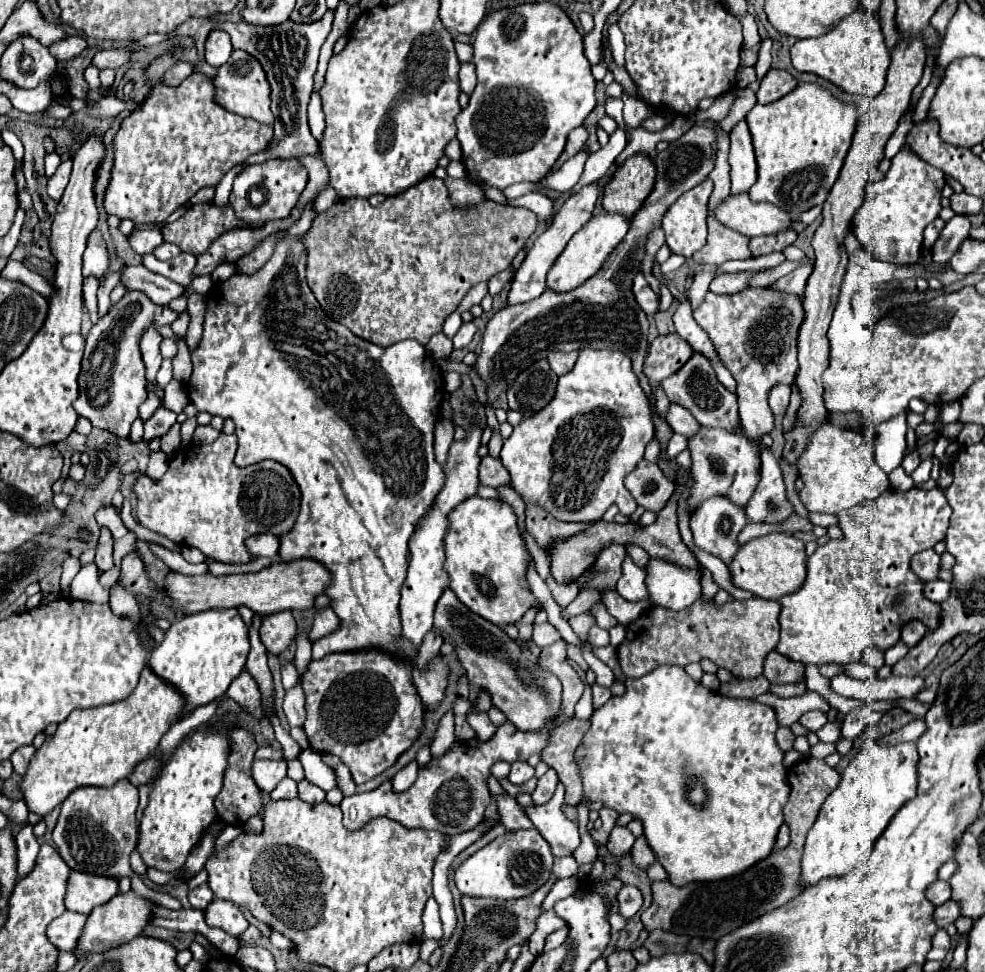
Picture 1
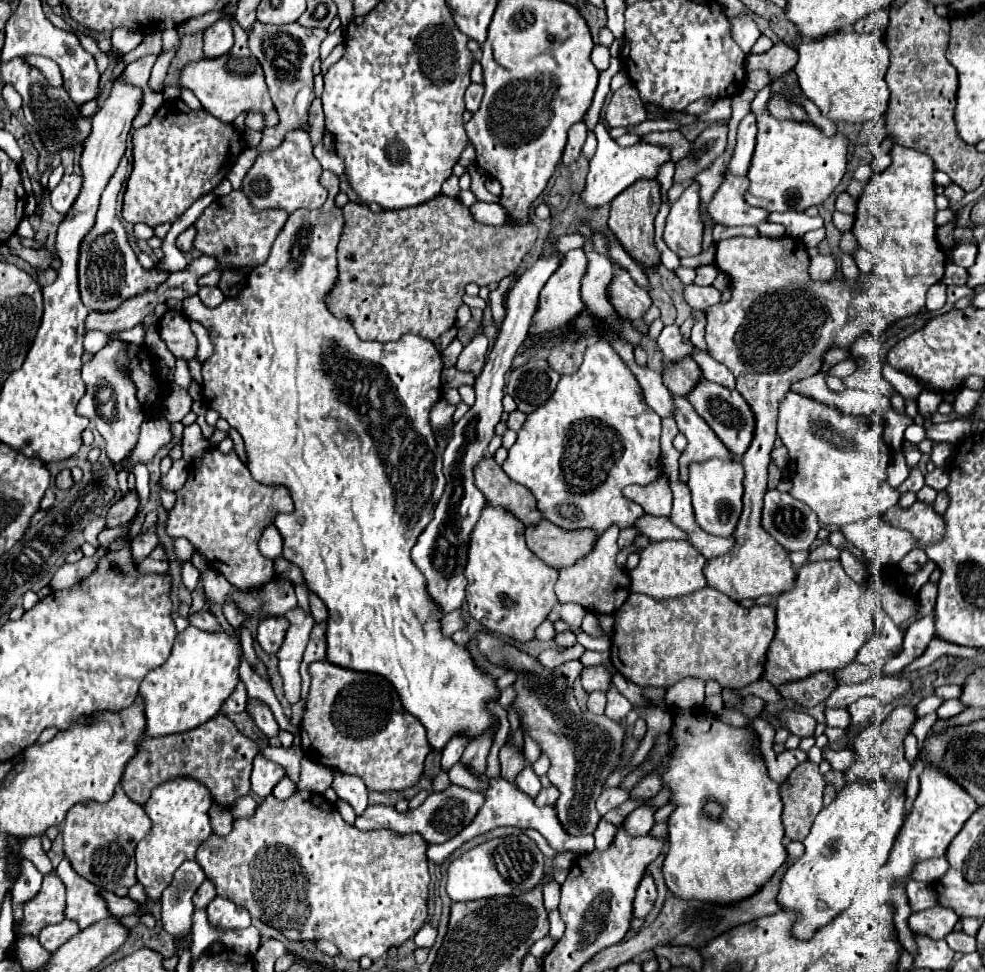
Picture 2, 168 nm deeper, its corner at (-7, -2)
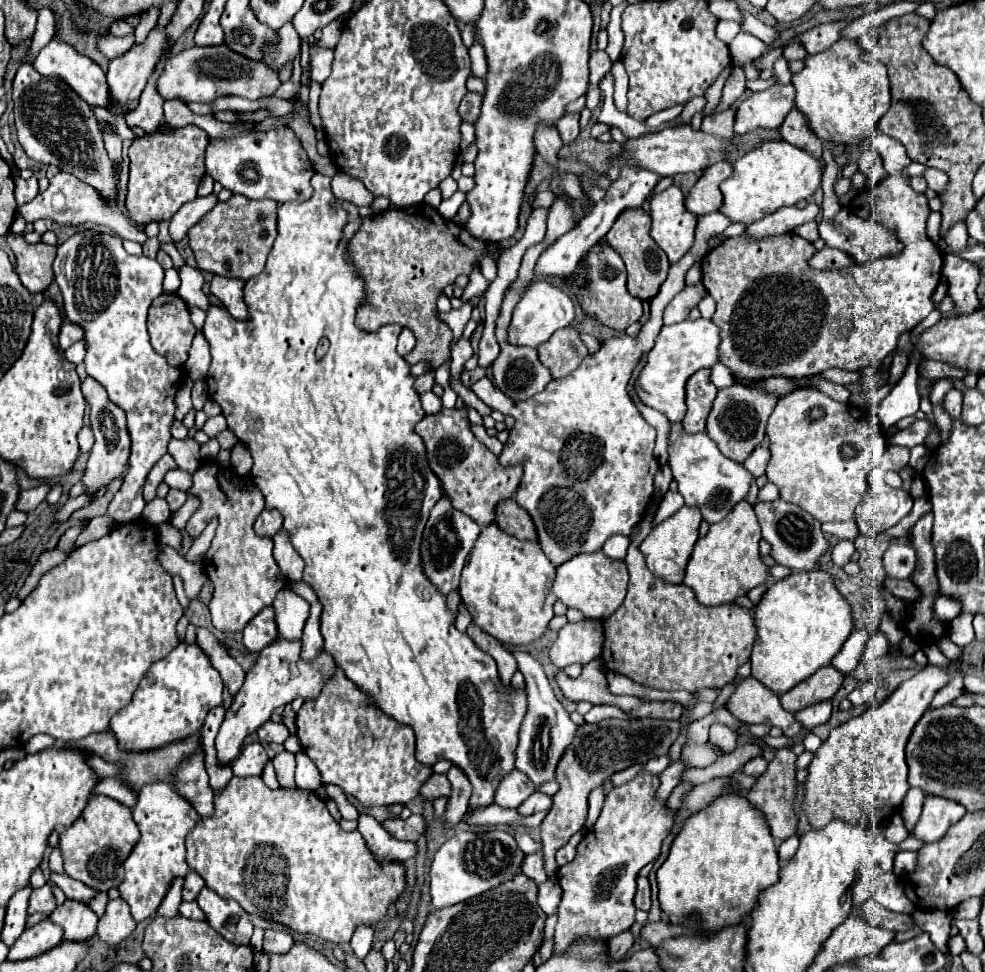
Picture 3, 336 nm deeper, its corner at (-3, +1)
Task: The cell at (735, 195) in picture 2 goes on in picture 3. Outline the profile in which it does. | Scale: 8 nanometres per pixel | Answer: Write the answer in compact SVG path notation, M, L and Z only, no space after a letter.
M717 162L713 166L709 166L699 176L695 186L689 190L689 196L685 198L685 208L697 216L717 212L721 206L719 184L725 178L729 178L731 172L733 172L733 166L729 162Z

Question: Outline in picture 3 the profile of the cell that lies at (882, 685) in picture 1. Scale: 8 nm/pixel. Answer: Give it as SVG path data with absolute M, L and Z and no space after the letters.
M819 702L813 706L807 706L795 714L795 720L805 728L815 728L819 724L825 724L831 716L831 702Z

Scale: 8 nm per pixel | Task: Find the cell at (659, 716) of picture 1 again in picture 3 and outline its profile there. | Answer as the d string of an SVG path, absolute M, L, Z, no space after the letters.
M731 792L719 796L713 804L705 810L693 814L683 824L679 836L673 840L667 860L657 870L657 884L659 884L659 904L663 914L673 924L685 924L691 914L699 914L703 920L697 932L713 934L723 930L725 926L737 926L743 918L757 906L761 890L773 886L779 880L779 858L773 836L763 814L749 804L745 796L739 792Z

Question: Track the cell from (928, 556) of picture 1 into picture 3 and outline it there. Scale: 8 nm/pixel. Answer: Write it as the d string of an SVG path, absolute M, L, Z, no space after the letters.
M893 544L887 548L885 556L883 556L883 566L887 576L895 578L895 580L903 580L909 578L913 566L915 566L915 554L913 548L905 546L905 544Z

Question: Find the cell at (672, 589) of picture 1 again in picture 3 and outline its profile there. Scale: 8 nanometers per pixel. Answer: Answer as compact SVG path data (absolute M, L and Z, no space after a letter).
M683 506L679 508L675 514L671 514L667 520L663 520L661 524L657 524L651 534L641 542L639 550L647 562L647 568L655 574L661 576L665 582L671 584L681 584L683 576L685 576L685 566L687 560L693 552L693 546L697 542L697 532L699 532L699 524L701 524L701 512L697 510L697 506Z

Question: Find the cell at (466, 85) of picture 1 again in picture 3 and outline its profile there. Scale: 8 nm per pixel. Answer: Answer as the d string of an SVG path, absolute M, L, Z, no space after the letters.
M469 92L469 94L463 98L461 106L459 106L459 114L461 114L461 118L463 118L465 122L475 124L477 118L479 118L479 114L481 114L481 96L475 94L475 92Z

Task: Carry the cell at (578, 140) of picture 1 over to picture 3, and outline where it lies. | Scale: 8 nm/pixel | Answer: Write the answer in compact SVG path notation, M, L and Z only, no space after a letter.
M565 114L559 118L559 122L555 126L561 134L563 144L571 144L579 134L579 114Z

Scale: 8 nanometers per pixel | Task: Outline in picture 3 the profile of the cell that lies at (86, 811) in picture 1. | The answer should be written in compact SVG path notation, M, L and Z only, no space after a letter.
M93 796L87 802L81 816L69 828L61 830L59 850L61 850L61 856L63 856L65 874L69 878L75 878L75 880L87 884L89 888L99 890L99 892L107 892L109 888L117 888L121 884L121 878L123 878L123 862L125 862L127 854L133 850L133 846L137 844L137 840L139 840L139 830L137 830L137 824L133 822L131 810L127 806L123 806L123 804L119 804L113 798Z

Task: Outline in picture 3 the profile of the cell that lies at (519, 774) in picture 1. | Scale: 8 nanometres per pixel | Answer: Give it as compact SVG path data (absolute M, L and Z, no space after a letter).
M513 770L511 774L507 774L497 790L495 790L495 804L501 808L519 808L523 800L527 800L533 794L533 784L529 782L529 778L525 778L525 774L521 774L519 770Z

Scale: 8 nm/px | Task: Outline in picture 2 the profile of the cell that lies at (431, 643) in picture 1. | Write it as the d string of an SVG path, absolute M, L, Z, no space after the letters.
M453 611L453 613L447 613L443 619L441 619L441 633L445 637L451 637L455 631L463 629L465 623L461 619L461 611Z

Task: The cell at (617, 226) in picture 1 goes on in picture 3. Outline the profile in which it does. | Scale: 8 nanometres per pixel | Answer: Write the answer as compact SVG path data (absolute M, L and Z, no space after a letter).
M551 282L531 284L529 290L525 292L523 300L513 310L513 318L511 318L511 324L509 324L509 330L507 330L507 342L513 344L513 346L537 348L555 330L569 326L573 318L575 318L573 298L567 294L567 290L561 284L551 284Z

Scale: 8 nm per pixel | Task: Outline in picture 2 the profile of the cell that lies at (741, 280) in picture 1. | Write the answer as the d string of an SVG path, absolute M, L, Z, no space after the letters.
M689 285L685 289L685 301L695 307L695 309L707 309L709 305L715 305L721 301L721 291L715 289L713 285L709 287L699 287L699 285Z

